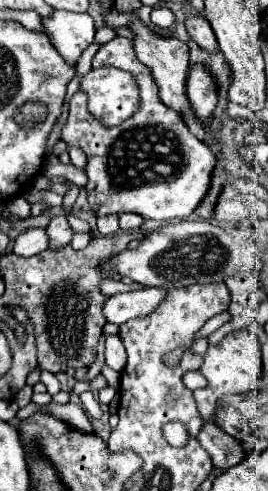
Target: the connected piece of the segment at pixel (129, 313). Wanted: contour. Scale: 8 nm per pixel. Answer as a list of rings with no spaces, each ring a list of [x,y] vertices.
[[[146,287],[146,289],[130,291],[130,293],[118,293],[106,301],[104,315],[110,323],[122,325],[130,319],[146,317],[152,311],[156,311],[160,303],[164,303],[166,295],[168,295],[166,289],[156,289],[156,287]]]

